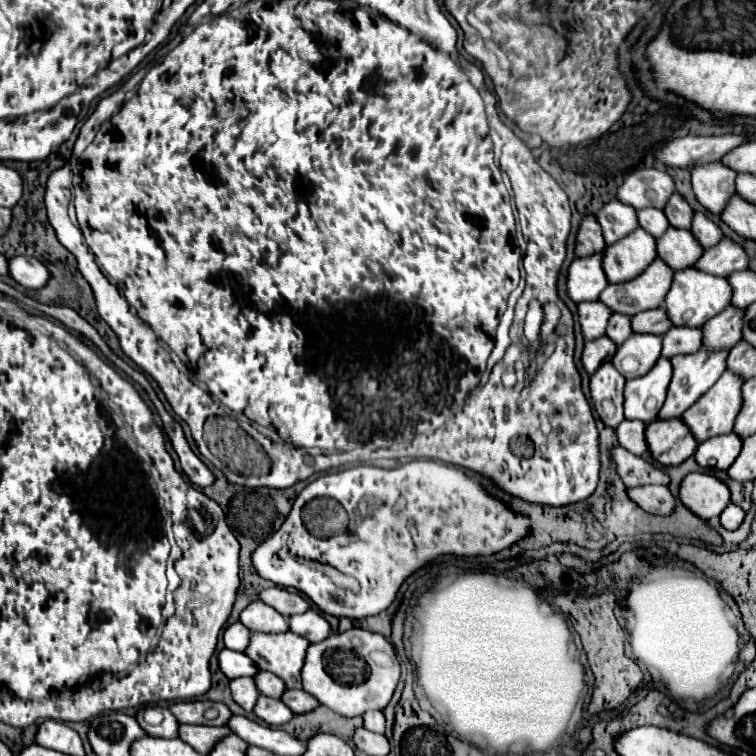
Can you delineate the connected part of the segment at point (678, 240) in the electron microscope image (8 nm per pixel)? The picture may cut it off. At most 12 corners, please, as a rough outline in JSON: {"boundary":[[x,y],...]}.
{"boundary":[[676,227],[656,239],[658,257],[674,271],[704,253],[692,231]]}

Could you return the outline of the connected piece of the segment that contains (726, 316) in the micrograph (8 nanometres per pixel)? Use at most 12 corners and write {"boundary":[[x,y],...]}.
{"boundary":[[726,307],[704,327],[708,349],[742,339],[744,309]]}

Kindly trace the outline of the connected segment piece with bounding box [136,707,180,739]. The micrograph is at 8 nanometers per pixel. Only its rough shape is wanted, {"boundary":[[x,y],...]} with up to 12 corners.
{"boundary":[[160,707],[164,715],[160,725],[148,725],[142,711],[136,721],[150,737],[176,739],[180,723],[170,709]]}

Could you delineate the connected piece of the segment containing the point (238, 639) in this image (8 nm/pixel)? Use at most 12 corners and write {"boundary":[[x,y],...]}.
{"boundary":[[240,621],[224,631],[224,645],[244,651],[250,641],[250,629]]}

